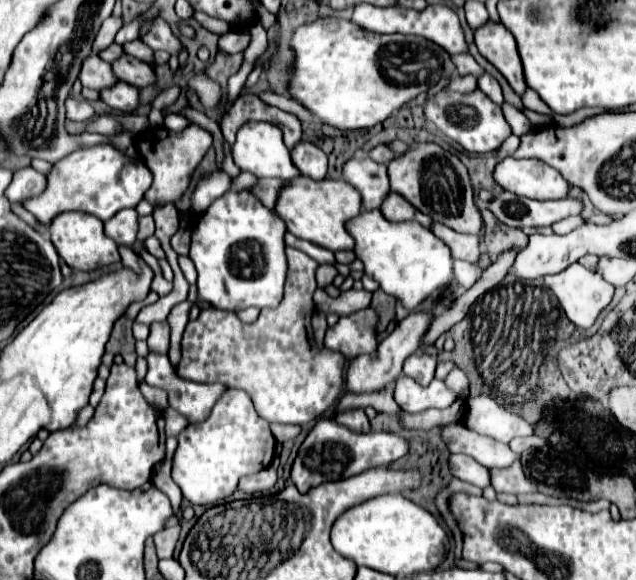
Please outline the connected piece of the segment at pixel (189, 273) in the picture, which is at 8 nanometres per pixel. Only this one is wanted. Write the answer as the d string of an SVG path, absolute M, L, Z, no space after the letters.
M179 255L179 267L181 267L185 279L189 281L189 285L195 285L195 267L187 255Z

